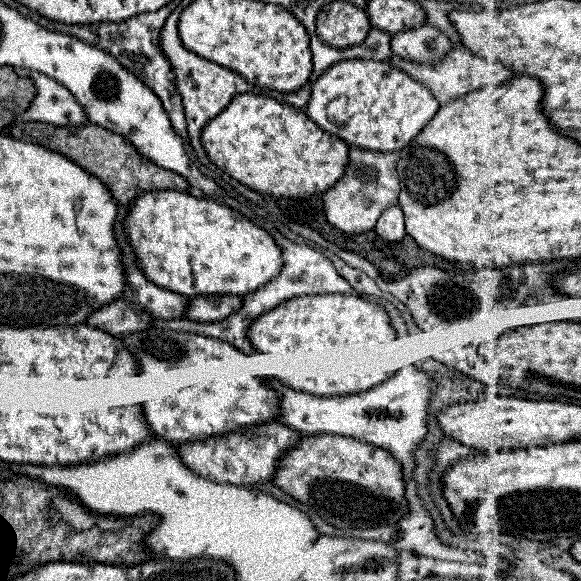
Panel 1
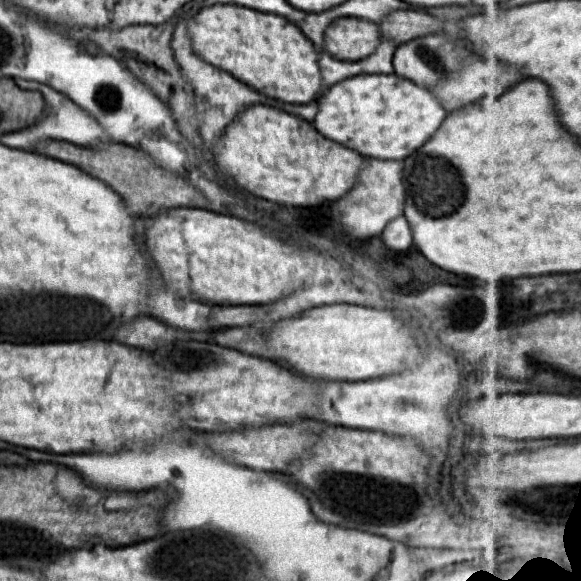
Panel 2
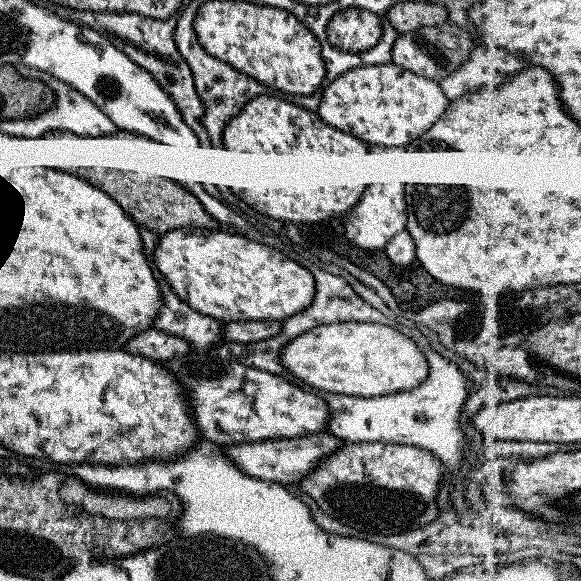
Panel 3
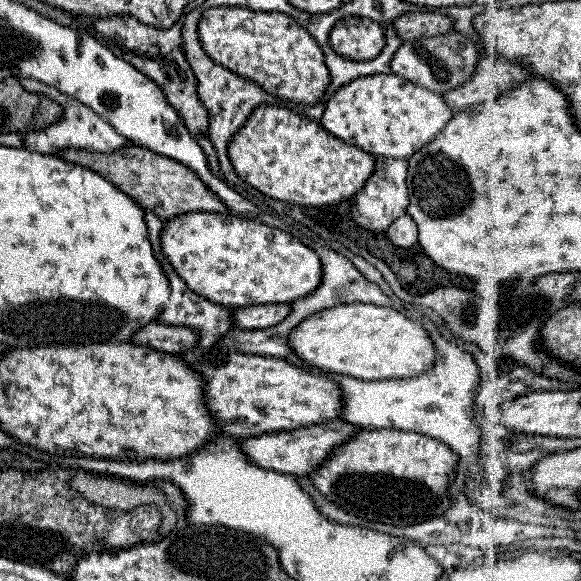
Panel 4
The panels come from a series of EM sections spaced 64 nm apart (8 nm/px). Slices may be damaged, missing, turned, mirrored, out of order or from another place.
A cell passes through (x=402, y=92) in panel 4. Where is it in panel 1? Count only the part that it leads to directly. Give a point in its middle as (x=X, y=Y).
(x=380, y=107)

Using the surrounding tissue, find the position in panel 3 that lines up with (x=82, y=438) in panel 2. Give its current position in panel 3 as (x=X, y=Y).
(x=82, y=447)

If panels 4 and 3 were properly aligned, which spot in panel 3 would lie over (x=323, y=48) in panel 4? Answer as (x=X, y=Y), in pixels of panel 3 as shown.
(x=323, y=40)

